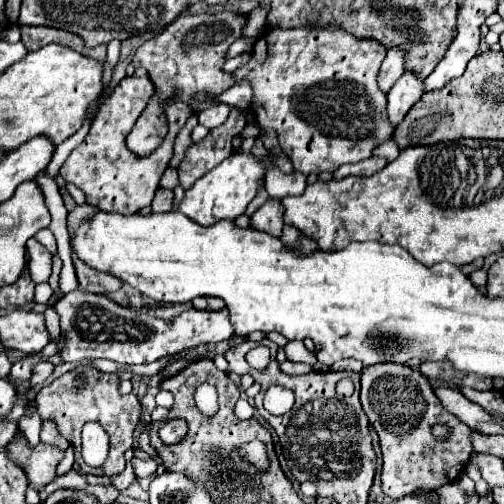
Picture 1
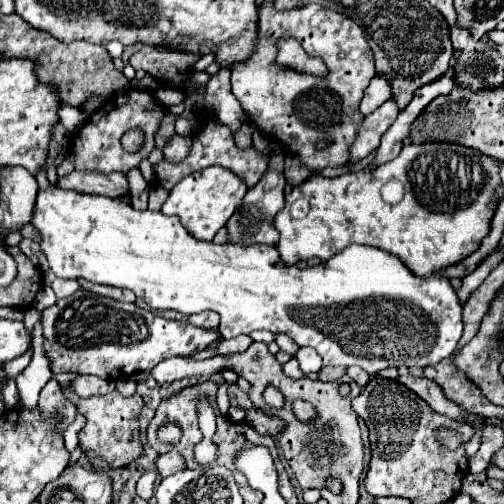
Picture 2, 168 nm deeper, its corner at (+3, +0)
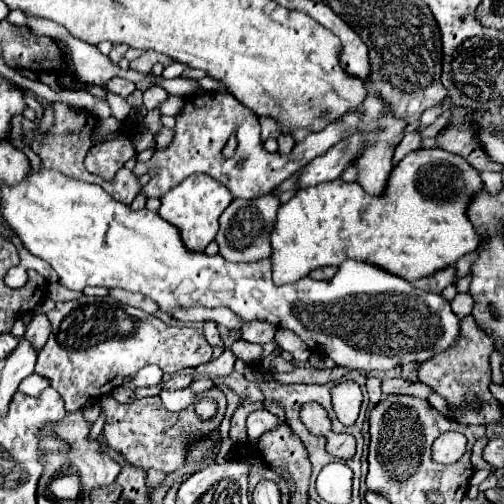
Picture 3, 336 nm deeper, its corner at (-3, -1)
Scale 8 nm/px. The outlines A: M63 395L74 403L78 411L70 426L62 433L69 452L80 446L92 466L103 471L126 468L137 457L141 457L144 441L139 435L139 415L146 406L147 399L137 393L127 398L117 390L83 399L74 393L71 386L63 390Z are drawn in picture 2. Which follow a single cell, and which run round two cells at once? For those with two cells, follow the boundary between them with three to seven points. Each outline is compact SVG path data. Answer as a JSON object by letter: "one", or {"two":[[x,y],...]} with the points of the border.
{"A":{"two":[[78,412],[85,418],[85,424],[77,435],[77,443],[79,445]]}}

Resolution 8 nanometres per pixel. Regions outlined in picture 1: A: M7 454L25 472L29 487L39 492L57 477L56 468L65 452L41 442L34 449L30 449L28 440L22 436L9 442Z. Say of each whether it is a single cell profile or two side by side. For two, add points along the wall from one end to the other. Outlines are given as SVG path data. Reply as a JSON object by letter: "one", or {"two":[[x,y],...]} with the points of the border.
{"A":"one"}

